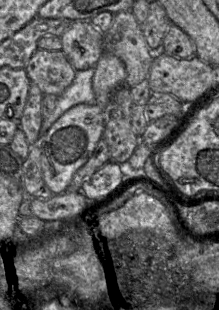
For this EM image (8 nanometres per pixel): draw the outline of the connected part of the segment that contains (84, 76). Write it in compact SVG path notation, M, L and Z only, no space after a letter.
M95 68L76 71L71 85L58 97L56 107L51 116L43 121L42 133L48 129L70 108L79 104L95 104L96 98L92 87Z

